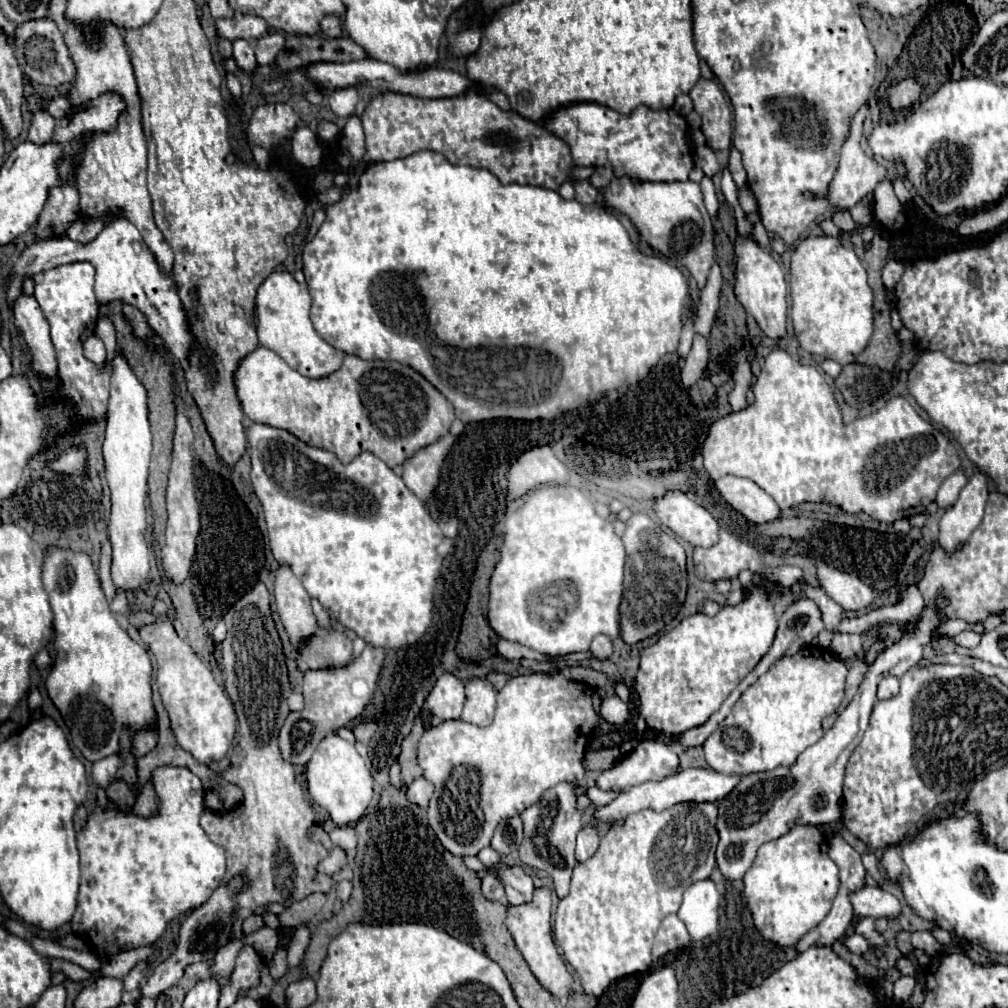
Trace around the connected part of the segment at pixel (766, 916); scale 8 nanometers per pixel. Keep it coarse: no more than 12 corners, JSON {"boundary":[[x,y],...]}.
{"boundary":[[818,828],[760,846],[744,874],[754,926],[796,946],[840,878]]}

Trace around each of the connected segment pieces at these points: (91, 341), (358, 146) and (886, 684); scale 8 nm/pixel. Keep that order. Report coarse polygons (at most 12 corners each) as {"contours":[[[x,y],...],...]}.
{"contours":[[[96,334],[84,342],[84,354],[102,364],[106,348]],[[356,114],[346,122],[344,148],[352,162],[364,156],[364,130]],[[894,676],[878,684],[878,700],[896,696],[900,680]]]}

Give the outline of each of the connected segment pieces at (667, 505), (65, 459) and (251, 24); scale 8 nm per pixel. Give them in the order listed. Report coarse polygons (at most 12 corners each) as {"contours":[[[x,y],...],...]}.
{"contours":[[[682,490],[652,500],[662,524],[692,546],[718,542],[714,516]],[[70,448],[50,468],[62,474],[86,470],[86,450]],[[252,14],[216,20],[228,40],[256,42],[272,32],[266,20]]]}

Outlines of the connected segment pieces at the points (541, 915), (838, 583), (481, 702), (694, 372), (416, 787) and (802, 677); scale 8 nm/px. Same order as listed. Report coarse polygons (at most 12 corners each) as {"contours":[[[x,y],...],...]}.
{"contours":[[[552,890],[508,906],[506,926],[538,982],[566,998],[572,976],[552,938]],[[816,566],[820,588],[844,612],[872,604],[874,592],[858,576]],[[468,678],[460,720],[488,726],[496,710],[488,678]],[[694,334],[692,350],[681,371],[684,390],[702,378],[708,342]],[[426,778],[408,786],[406,796],[412,804],[428,808],[434,786]],[[778,660],[704,742],[746,776],[792,766],[824,736],[846,664]]]}

